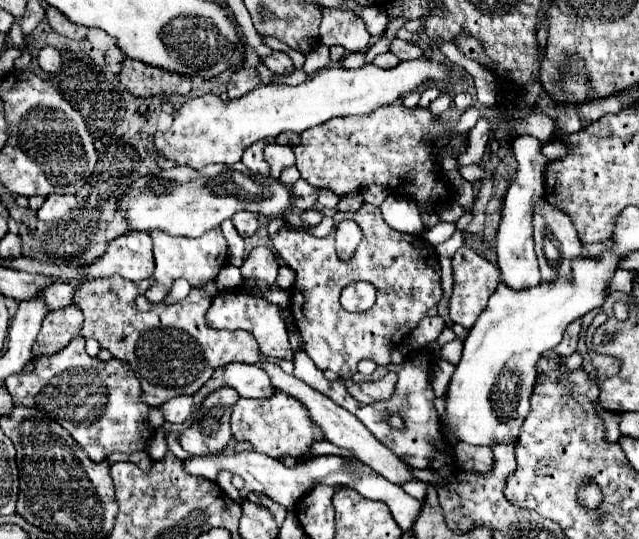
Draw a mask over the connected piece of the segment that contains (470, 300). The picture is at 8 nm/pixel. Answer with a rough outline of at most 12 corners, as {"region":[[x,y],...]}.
{"region":[[469,246],[453,256],[449,314],[469,330],[499,270]]}

